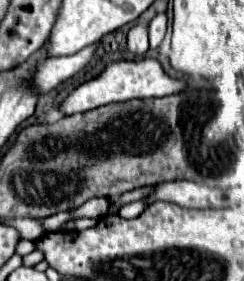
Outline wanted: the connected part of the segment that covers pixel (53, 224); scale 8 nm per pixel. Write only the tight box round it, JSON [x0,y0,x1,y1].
[42,213,71,232]

